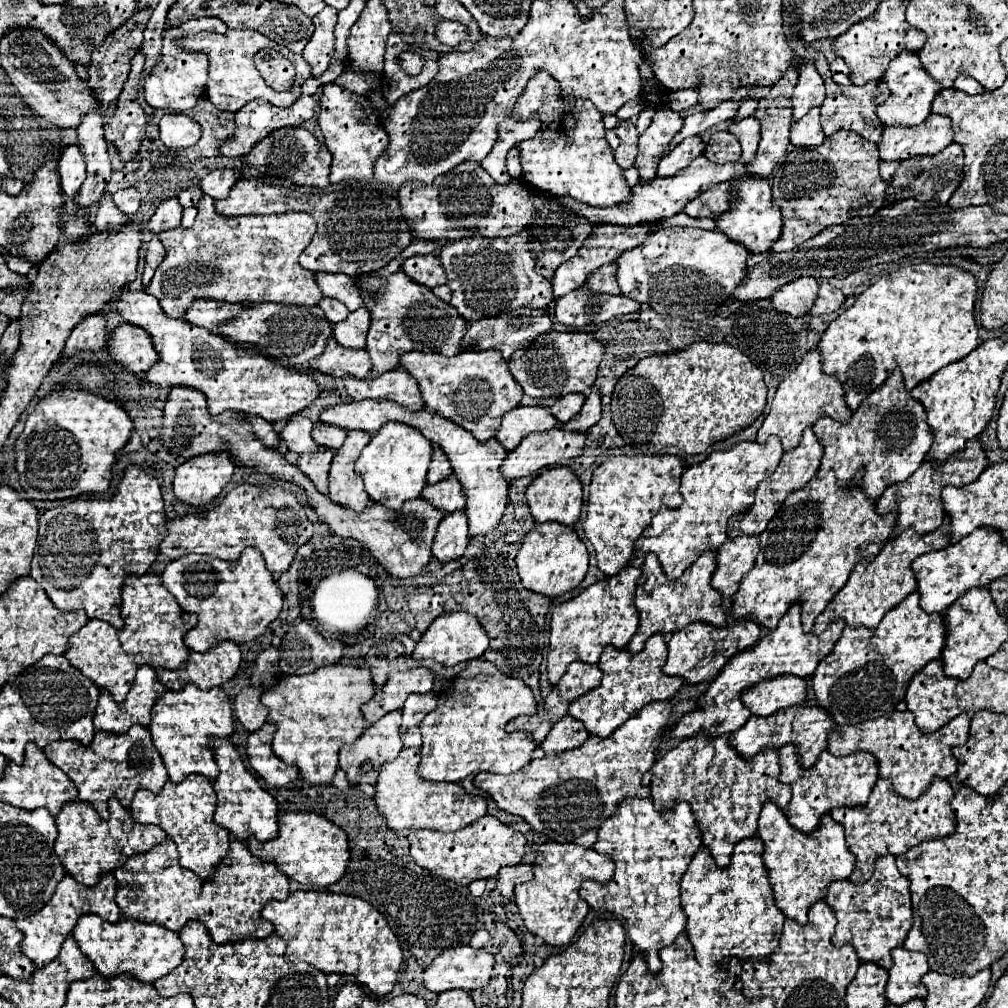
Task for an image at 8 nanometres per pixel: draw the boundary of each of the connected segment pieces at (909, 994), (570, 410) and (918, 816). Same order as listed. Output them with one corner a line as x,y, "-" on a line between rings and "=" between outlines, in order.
904,946
892,950
894,966
888,970
886,998
892,1004
904,1004
912,998
926,998
926,986
920,978
928,972
928,960
922,952
906,950
=
566,394
562,398
556,400
556,404
550,408
550,412
560,420
560,422
568,422
572,416
576,416
584,404
586,396
584,394
=
878,778
866,806
852,806
846,810
830,812
836,822
844,824
846,844
850,852
856,856
856,866
850,880
854,884
870,880
876,858
884,854
900,856
922,840
942,838
952,834
956,828
956,818
950,808
952,796
954,796
954,790
944,778
934,778
934,782
930,784
930,790
926,790
926,794
922,794
922,798
918,800
906,800
894,794
892,782
886,778

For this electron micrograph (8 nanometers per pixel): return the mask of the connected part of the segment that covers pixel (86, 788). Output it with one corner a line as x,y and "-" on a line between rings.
133,725
126,734
106,734
98,730
90,746
82,746
82,742
74,740
58,740
46,746
44,754
76,784
78,800
90,802
102,816
106,816
106,804
110,796
116,796
120,804
128,808
138,788
160,792
168,780
168,772
158,750
154,750
150,732
141,725

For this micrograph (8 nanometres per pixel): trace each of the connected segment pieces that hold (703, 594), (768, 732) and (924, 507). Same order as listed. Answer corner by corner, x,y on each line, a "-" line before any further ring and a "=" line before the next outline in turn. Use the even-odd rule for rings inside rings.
706,550
678,580
668,580
656,554
646,554
644,564
642,564
642,576
638,578
636,586
636,608
640,614
640,626
636,634
632,636
628,648
636,654
644,648
644,642
656,634
656,632
676,632
682,630
690,622
708,622
712,626
724,626
726,624
726,614
722,610
722,598
718,590
712,590
710,578
716,570
716,556
718,550
=
802,702
798,706
782,708
782,710
774,712
772,716
754,716
752,714
748,718
748,722
740,730
730,734
728,738
730,738
730,744
734,746
734,750
744,758
752,758
754,754
758,754
766,746
780,748
780,746
792,742
798,746
802,766
810,766
818,760
820,752
826,750
826,738
834,726
836,726
834,718
830,718
826,714
826,710
822,710
822,706
818,706
818,704
812,706
810,702
=
972,438
966,444
964,450
956,452
946,462
924,460
922,466
908,480
888,486
886,492
880,496
880,500
876,504
878,514
886,514
886,512
896,512
898,514
892,536
900,534
908,526
918,530
918,534
926,534
930,530
936,530
942,524
942,518
944,518
944,502
942,502
942,496
940,496
942,490
946,486
964,486
964,484
974,482
984,472
986,466
988,466
988,458
986,458
984,444
978,438

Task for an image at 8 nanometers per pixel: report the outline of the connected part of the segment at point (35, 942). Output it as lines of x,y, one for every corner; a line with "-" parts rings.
112,872
102,874
98,884
92,886
92,888
82,886
70,874
66,874
62,878
62,882
58,882
54,896
50,898
50,902
46,902
46,906
42,906
42,910
32,914
30,918
16,920
16,926
24,934
24,940
20,944
22,954
26,954
36,966
48,964
50,960
54,960
58,956
64,938
72,932
76,920
82,914
96,914
96,916
104,918
106,922
118,922
120,920
120,910
118,910
118,906
114,902
114,896
116,896
116,878
114,878

